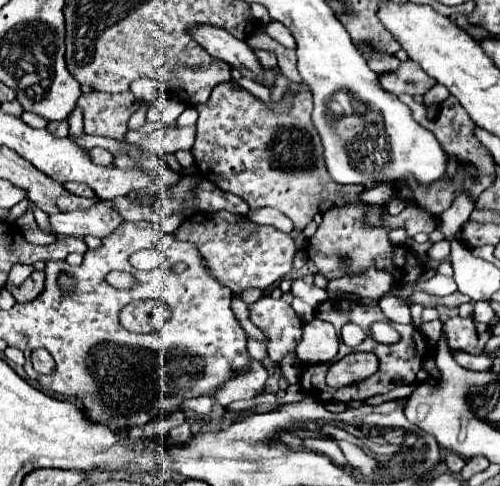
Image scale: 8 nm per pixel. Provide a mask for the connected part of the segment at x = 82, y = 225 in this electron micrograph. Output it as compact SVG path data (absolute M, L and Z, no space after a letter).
M97 201L89 209L73 213L57 213L55 217L49 217L49 221L59 235L69 237L93 235L103 239L123 223L123 217L113 209L113 201Z

